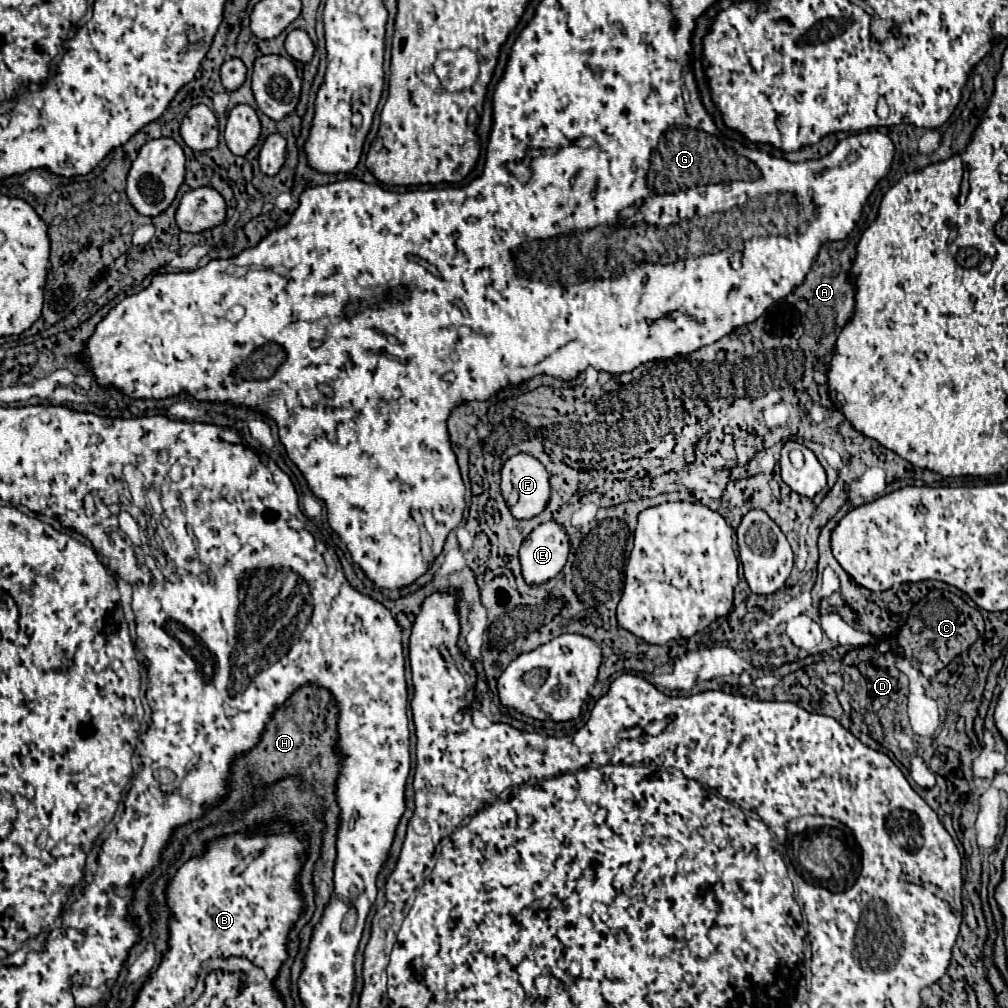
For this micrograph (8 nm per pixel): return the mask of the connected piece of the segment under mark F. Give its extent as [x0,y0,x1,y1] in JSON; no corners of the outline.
[500,453,548,519]

